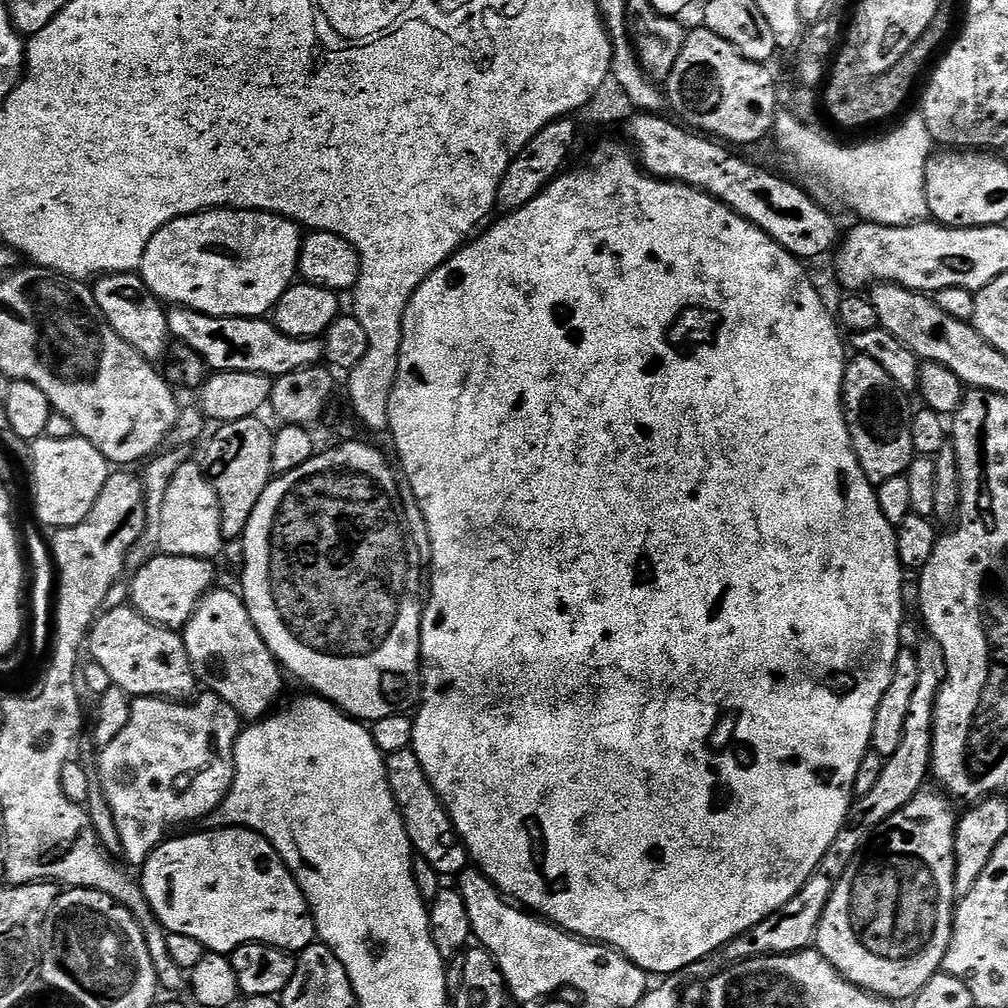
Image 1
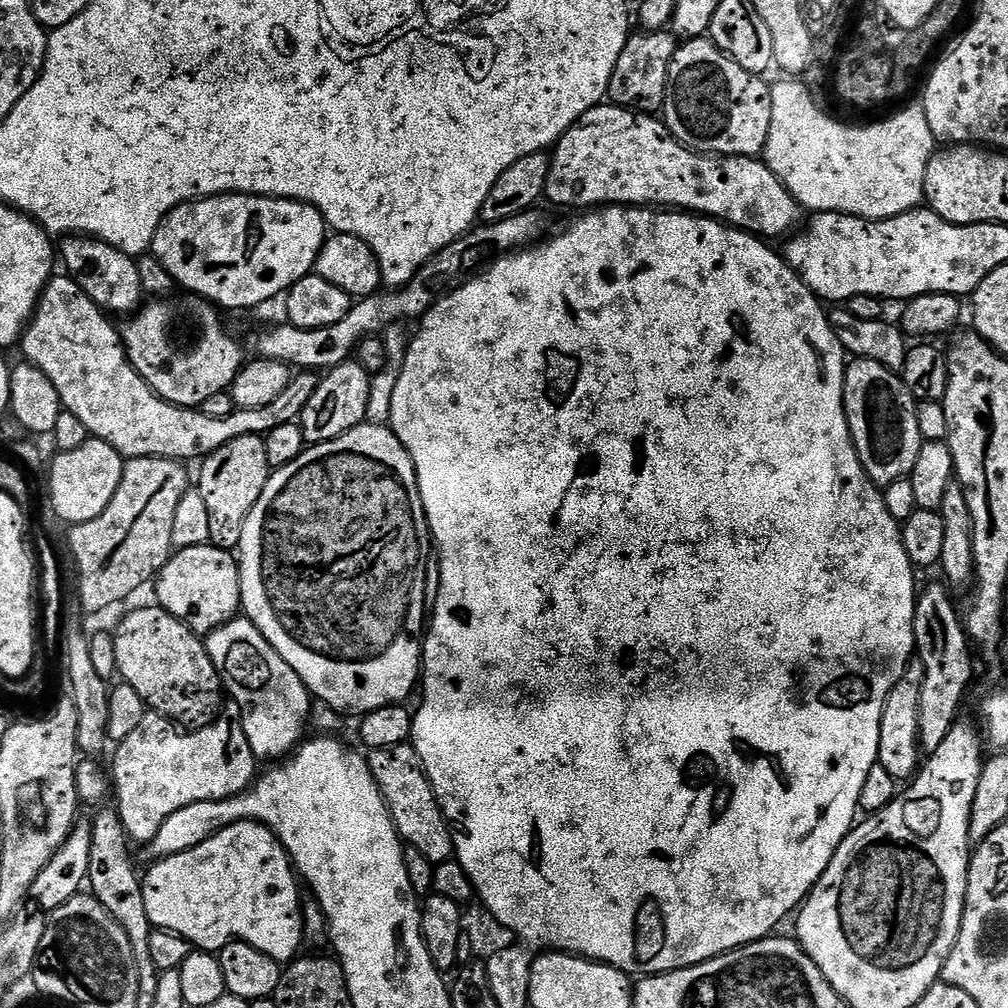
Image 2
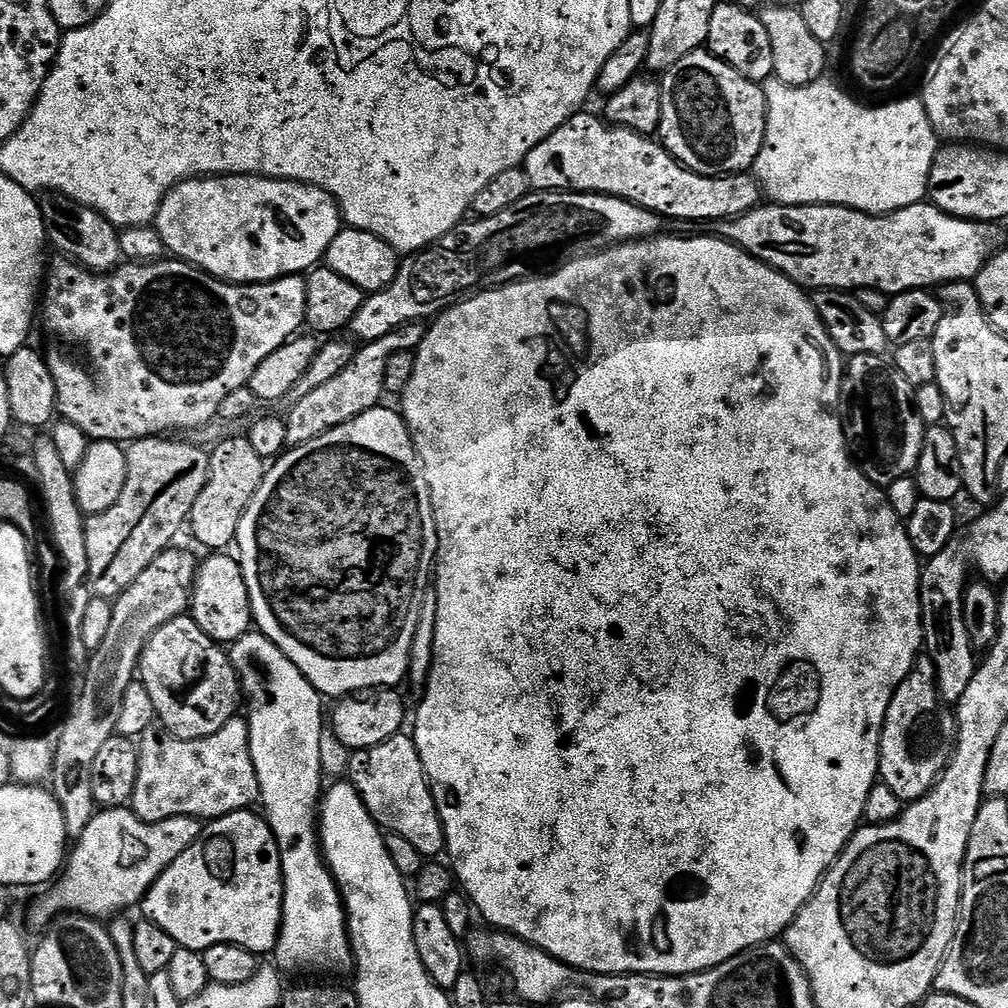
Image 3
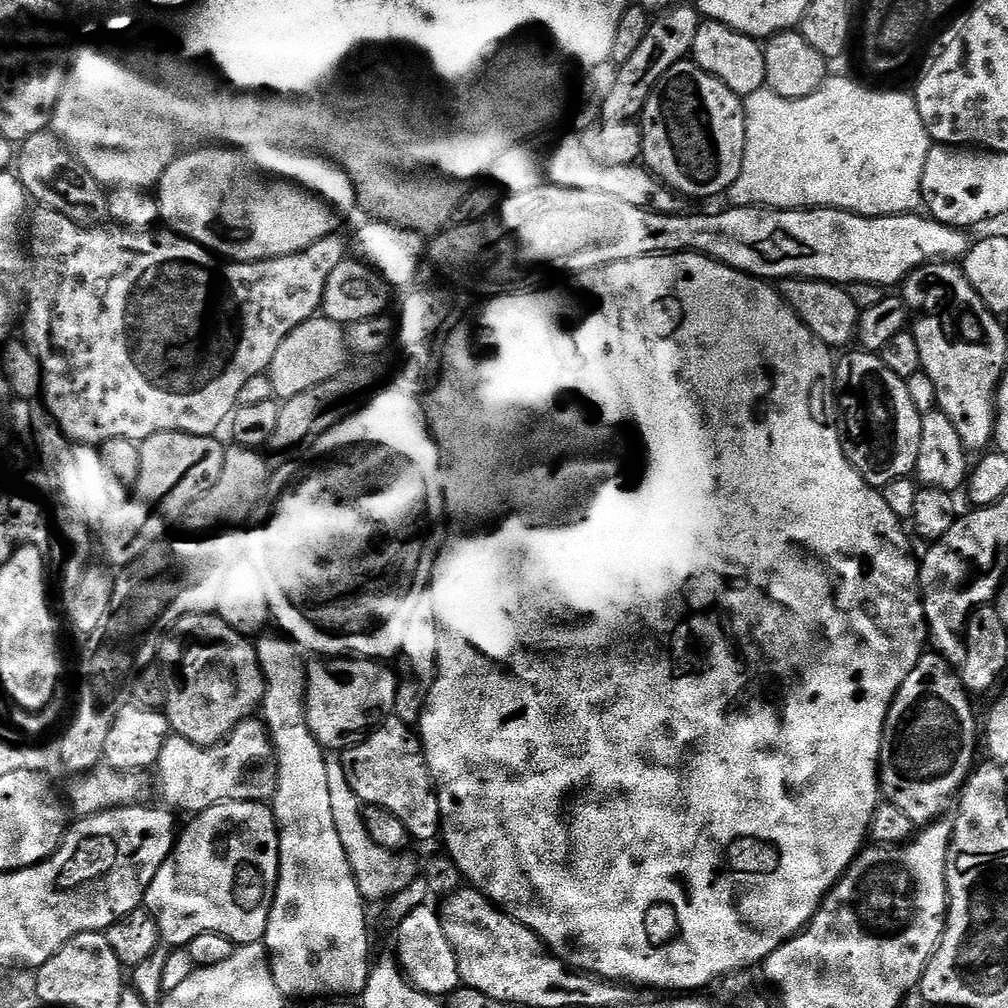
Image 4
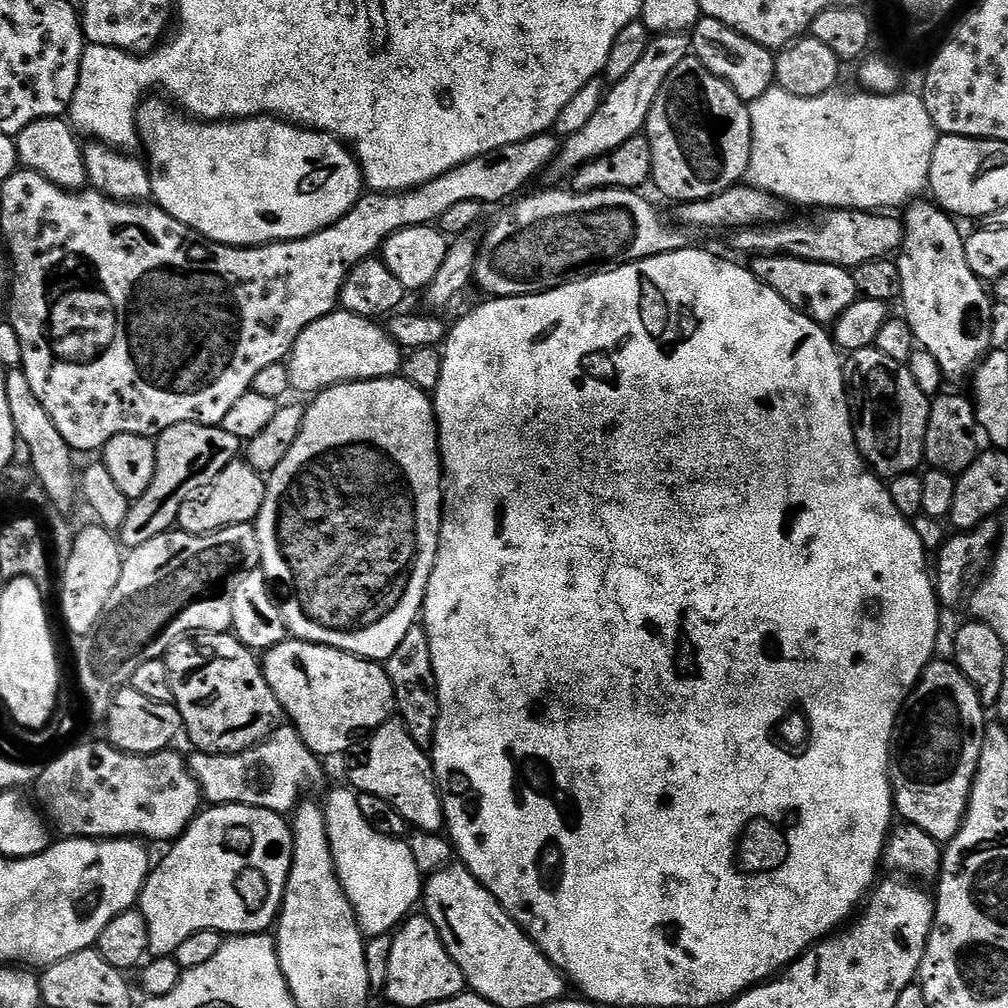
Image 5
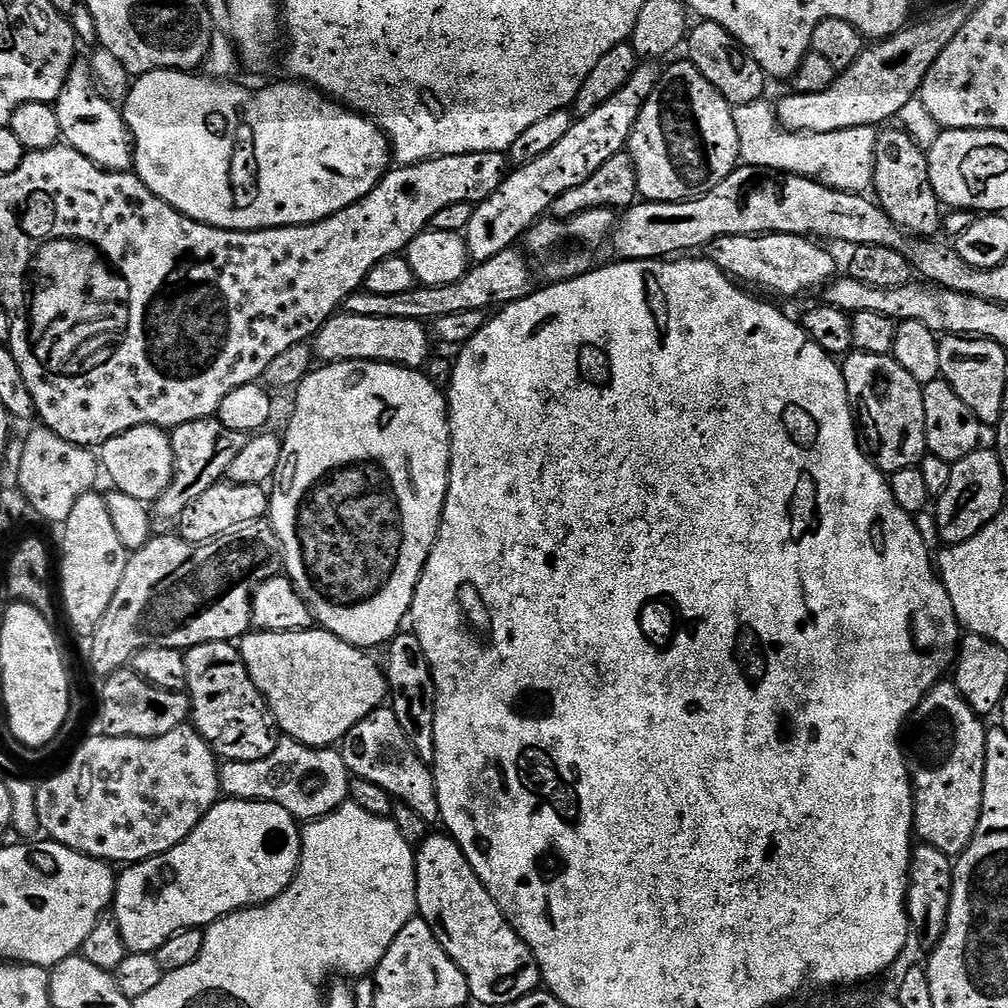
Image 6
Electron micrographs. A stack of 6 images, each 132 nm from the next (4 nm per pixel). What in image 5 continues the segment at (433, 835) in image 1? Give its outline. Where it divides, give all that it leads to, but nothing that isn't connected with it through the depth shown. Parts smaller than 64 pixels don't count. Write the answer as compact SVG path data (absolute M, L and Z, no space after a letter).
M396 718L375 729L367 740L364 752L358 753L348 768L347 783L357 793L378 794L378 798L390 802L413 829L439 833L445 827L444 803L440 800L431 755L410 738L403 723Z

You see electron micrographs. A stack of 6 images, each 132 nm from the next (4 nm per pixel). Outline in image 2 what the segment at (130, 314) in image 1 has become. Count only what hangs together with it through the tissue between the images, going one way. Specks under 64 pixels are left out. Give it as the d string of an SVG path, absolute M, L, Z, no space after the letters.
M68 234L59 241L58 256L64 259L63 271L72 277L85 294L105 313L128 312L132 314L141 307L145 299L142 278L138 278L136 260L122 250L110 246L104 240L93 240L91 236Z

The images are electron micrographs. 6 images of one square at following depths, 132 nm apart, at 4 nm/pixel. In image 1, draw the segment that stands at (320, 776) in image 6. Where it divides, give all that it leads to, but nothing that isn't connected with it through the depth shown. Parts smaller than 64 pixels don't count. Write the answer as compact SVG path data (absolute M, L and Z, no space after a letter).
M200 694L191 702L177 702L166 700L159 696L141 696L133 699L130 710L130 722L126 722L122 734L114 738L114 742L103 745L100 751L100 776L98 783L106 794L106 802L110 806L110 814L114 814L114 826L118 826L118 838L120 839L120 852L128 855L128 860L136 866L143 866L148 860L148 856L163 844L169 835L168 828L176 828L179 824L192 824L195 820L200 820L203 816L208 816L217 811L220 803L226 798L230 786L236 777L236 739L242 731L242 718L238 715L222 698L211 694Z

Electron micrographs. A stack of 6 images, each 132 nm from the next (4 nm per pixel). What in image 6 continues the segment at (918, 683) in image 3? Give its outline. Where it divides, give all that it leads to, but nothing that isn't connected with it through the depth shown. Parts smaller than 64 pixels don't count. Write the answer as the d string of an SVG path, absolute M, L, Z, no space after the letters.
M955 683L932 687L902 729L904 758L912 777L914 832L923 843L953 858L970 846L982 814L986 774L986 724L962 698Z

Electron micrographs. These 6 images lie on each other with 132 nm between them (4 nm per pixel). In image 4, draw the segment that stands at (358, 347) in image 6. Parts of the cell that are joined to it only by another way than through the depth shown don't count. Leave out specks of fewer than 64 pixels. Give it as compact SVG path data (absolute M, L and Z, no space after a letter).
M322 314L311 316L302 322L302 326L290 330L282 346L278 346L278 351L274 353L266 373L270 378L273 397L280 402L289 400L294 398L294 394L302 394L345 371L347 364L344 363L350 360L350 353L344 333L341 324Z

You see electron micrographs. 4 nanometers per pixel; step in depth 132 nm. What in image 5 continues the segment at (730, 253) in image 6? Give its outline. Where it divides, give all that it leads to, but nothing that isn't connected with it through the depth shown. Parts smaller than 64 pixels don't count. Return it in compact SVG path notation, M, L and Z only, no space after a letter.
M757 255L753 260L756 261L751 261L752 272L763 284L770 286L770 290L774 290L787 304L794 306L794 310L806 314L818 324L835 324L842 310L847 310L858 299L851 271L842 266L781 255Z

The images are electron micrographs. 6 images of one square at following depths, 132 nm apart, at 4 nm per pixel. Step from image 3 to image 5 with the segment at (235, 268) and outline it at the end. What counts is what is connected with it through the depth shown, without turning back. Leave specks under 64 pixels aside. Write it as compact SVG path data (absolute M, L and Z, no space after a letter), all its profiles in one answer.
M148 98L141 103L138 113L138 136L148 147L146 163L152 175L152 194L155 203L167 210L178 222L190 226L200 236L219 244L229 244L235 248L255 248L258 244L277 244L280 240L297 240L306 238L315 232L321 232L334 222L338 222L360 200L365 191L364 175L360 172L360 161L337 137L311 128L301 128L299 124L289 124L283 118L275 116L250 116L247 120L218 120L205 122L189 118L179 111L171 112L160 100Z

